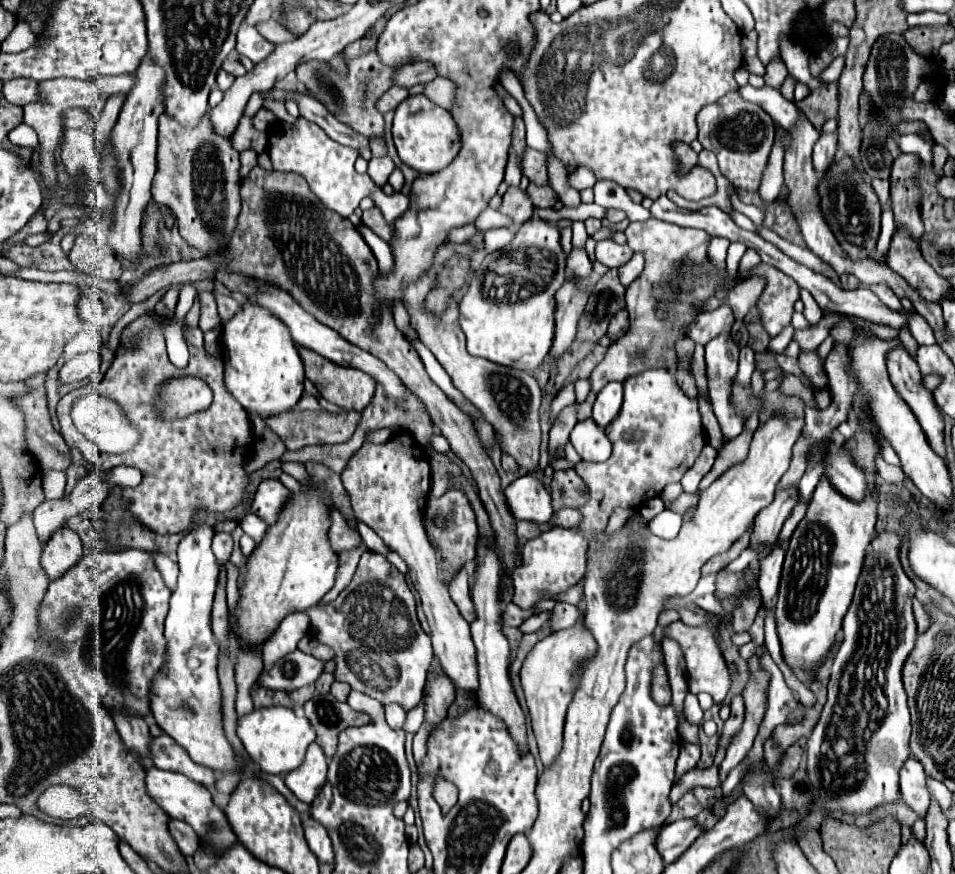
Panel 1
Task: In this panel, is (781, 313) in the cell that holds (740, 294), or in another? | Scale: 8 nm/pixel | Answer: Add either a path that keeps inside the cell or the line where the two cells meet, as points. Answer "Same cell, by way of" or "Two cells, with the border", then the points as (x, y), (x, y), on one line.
Two cells, with the border (749, 277), (761, 276), (763, 277), (763, 279), (765, 279), (765, 288), (763, 289), (763, 292), (761, 293), (761, 296), (759, 297), (756, 306)

